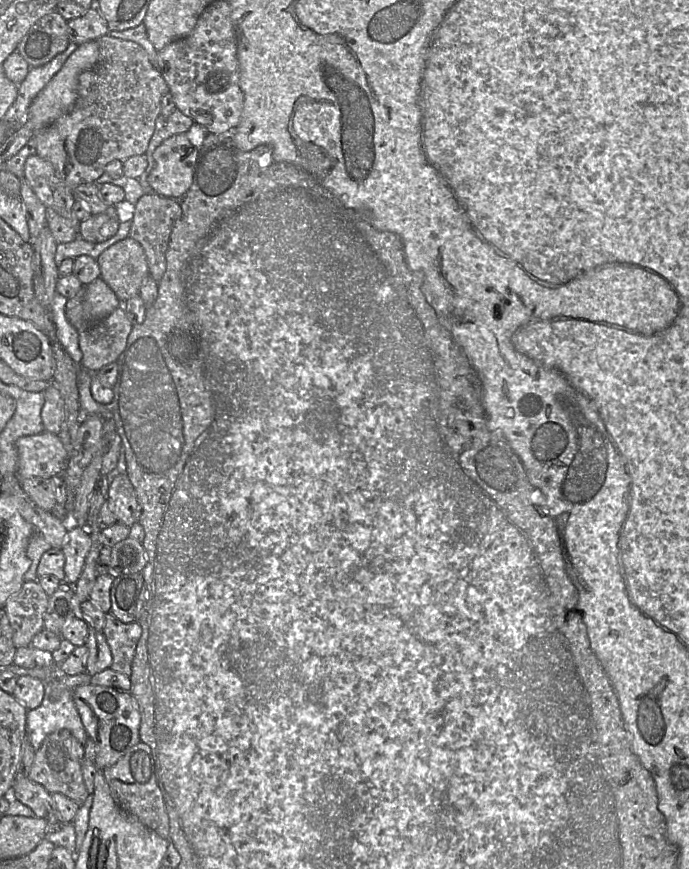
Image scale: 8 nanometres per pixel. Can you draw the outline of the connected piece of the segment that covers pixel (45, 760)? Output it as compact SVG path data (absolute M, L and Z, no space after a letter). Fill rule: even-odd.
M59 732L47 735L35 751L28 778L43 786L50 794L65 795L78 806L89 795L83 780L81 762L70 756Z

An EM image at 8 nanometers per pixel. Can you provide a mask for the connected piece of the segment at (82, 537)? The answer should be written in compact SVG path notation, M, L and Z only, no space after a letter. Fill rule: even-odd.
M75 524L68 525L67 540L61 548L65 557L65 580L63 582L74 585L78 581L90 547L89 529Z

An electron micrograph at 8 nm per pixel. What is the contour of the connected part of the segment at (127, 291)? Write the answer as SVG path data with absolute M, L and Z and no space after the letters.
M130 236L104 250L97 263L100 278L122 304L140 294L143 282L150 275L143 247Z

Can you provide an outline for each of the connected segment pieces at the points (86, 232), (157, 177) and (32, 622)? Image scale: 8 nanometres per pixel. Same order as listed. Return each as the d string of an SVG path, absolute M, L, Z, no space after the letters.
M117 206L108 207L101 214L92 214L81 221L78 236L87 242L100 243L116 234L119 227L119 213Z
M185 133L170 136L154 151L154 167L148 176L148 183L155 194L180 199L193 182L195 166L198 158L198 149L191 143Z
M38 580L25 582L22 588L10 597L4 609L13 630L16 648L29 646L33 637L44 629L44 614L49 596Z

